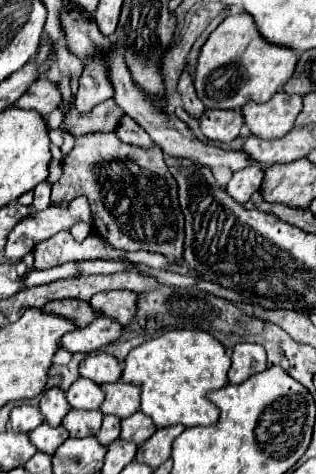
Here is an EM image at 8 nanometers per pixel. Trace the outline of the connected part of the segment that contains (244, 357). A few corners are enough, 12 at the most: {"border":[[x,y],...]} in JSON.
{"border":[[240,342],[232,350],[228,382],[238,384],[266,368],[260,344]]}

